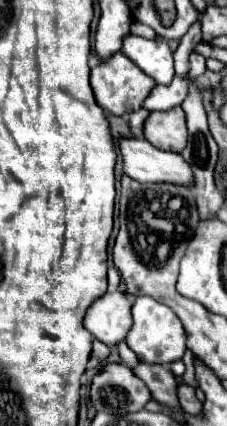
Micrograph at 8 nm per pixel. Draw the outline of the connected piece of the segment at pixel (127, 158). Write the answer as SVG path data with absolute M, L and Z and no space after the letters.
M145 139L121 141L123 171L139 183L171 183L193 189L193 171L181 153L163 151Z

